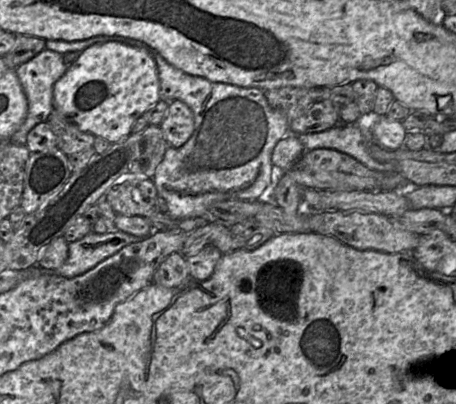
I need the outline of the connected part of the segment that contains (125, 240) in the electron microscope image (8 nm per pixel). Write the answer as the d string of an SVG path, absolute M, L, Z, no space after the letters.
M91 231L80 240L67 243L68 258L58 270L43 272L56 272L65 278L73 278L92 269L123 247L140 240L142 239L122 231L105 234Z

